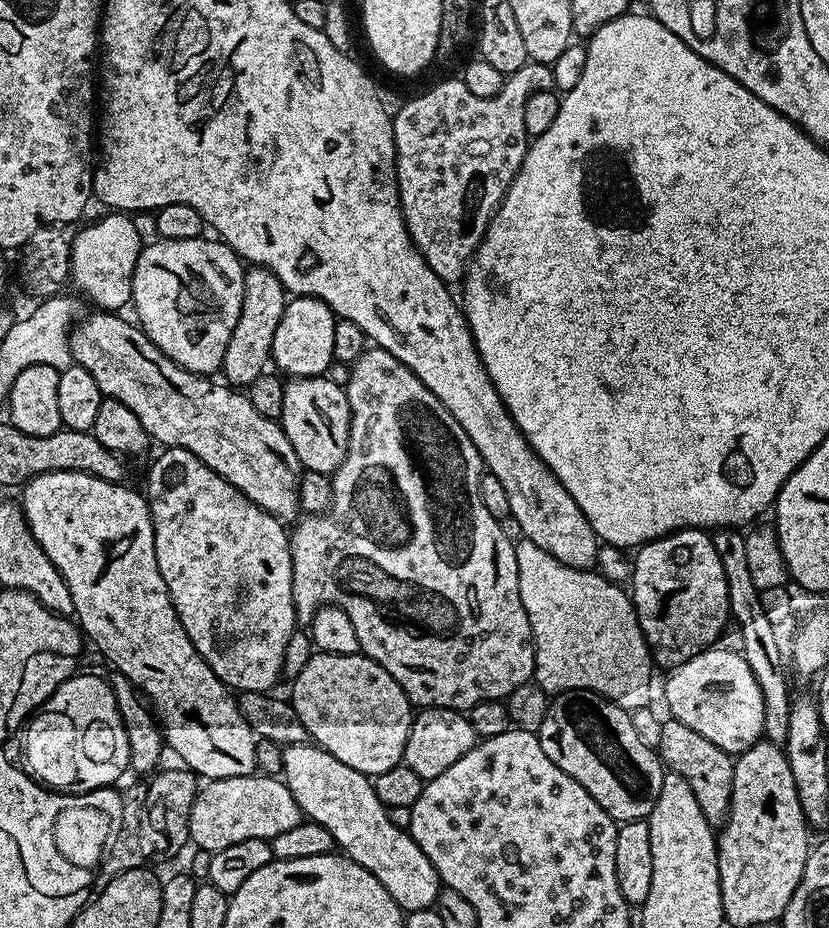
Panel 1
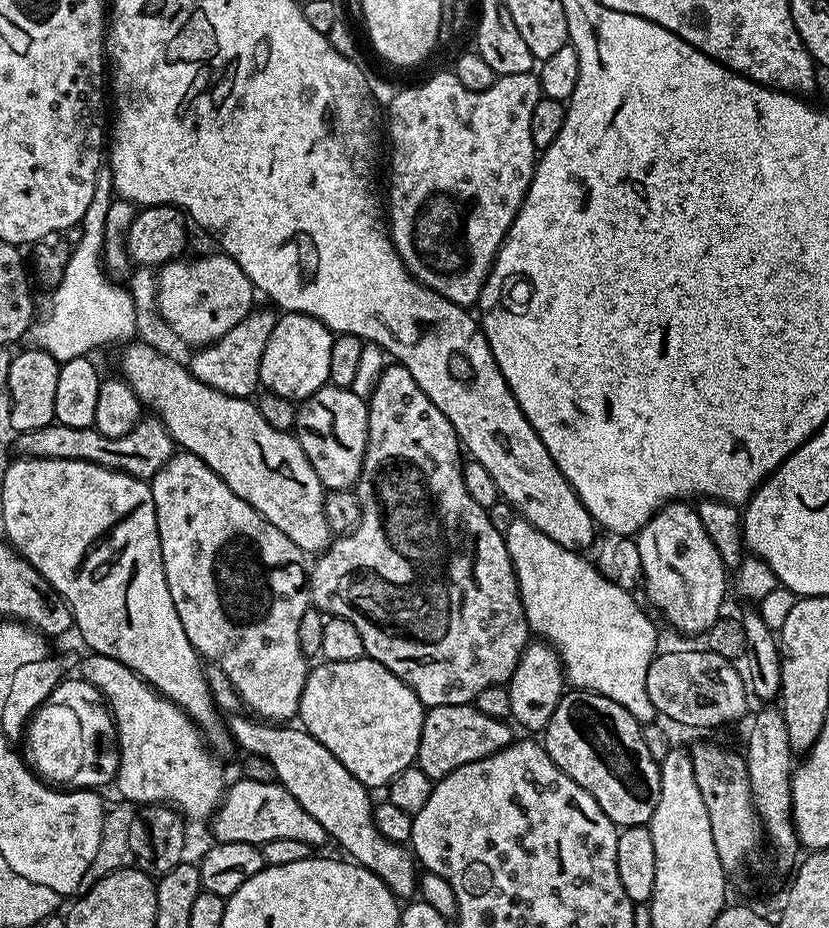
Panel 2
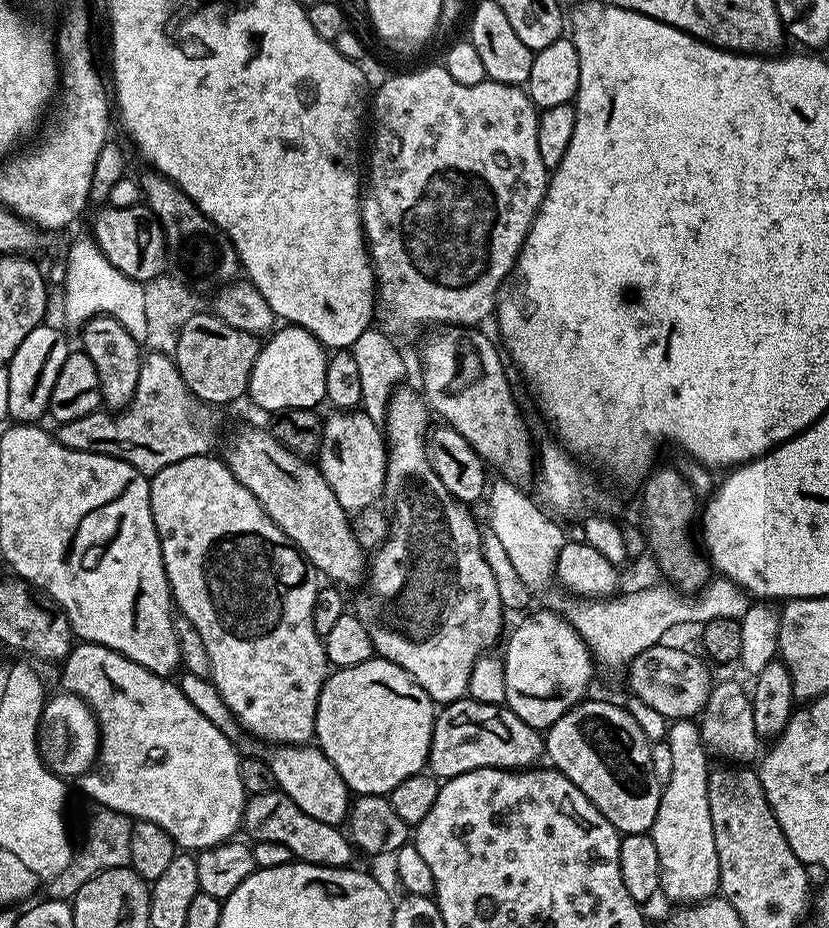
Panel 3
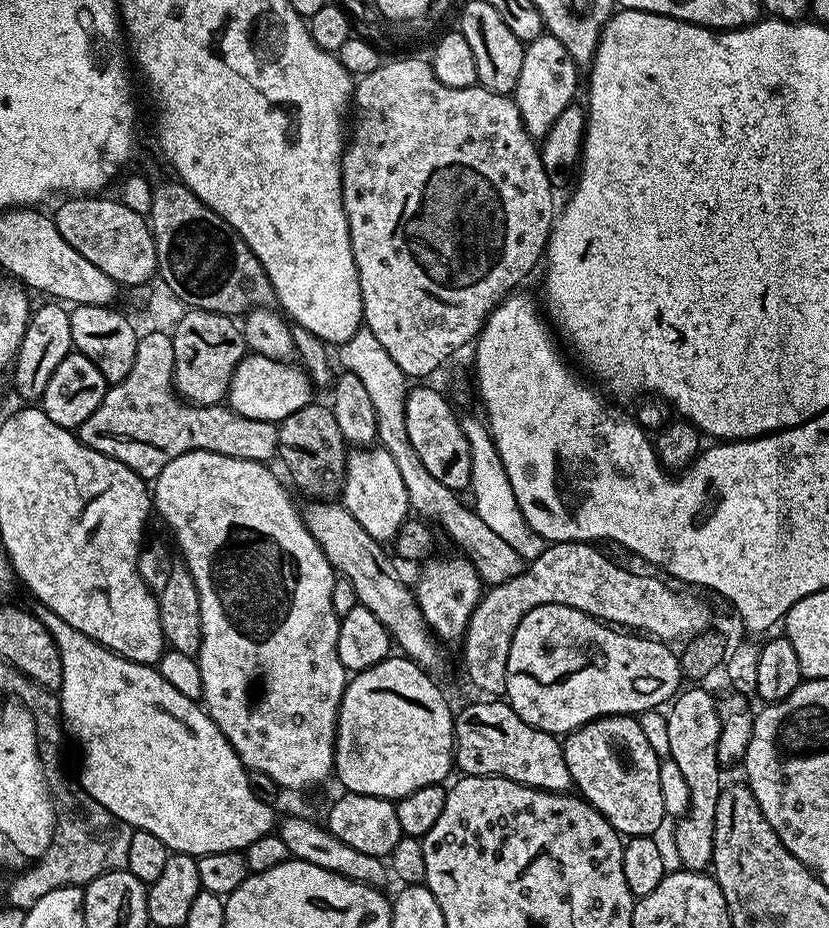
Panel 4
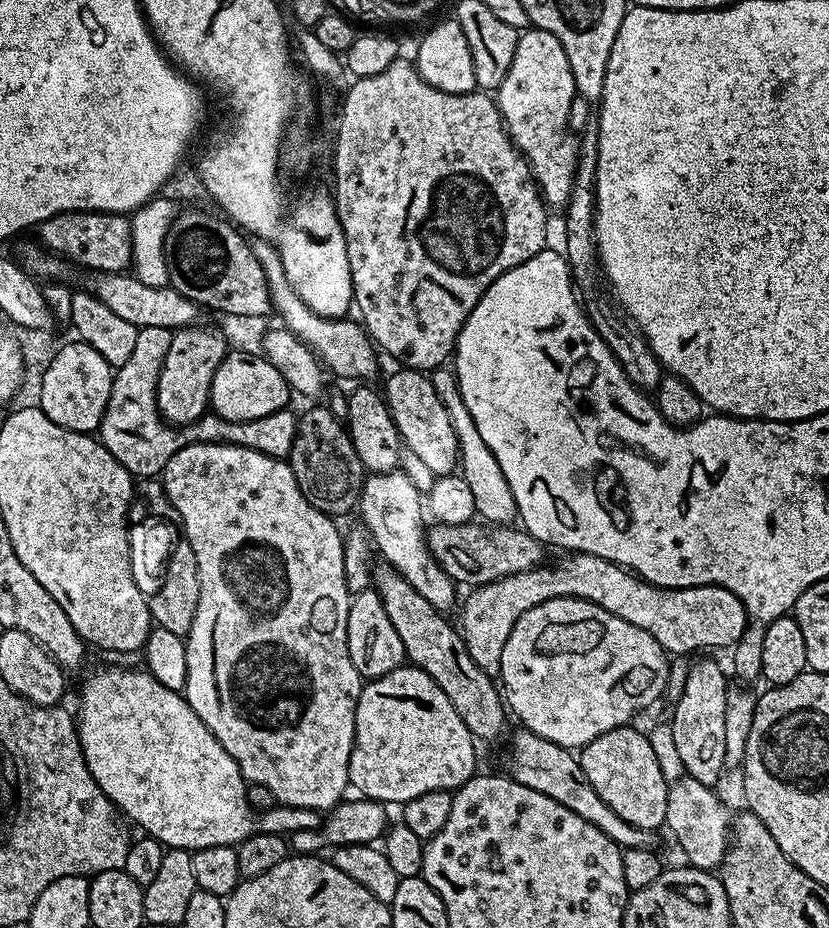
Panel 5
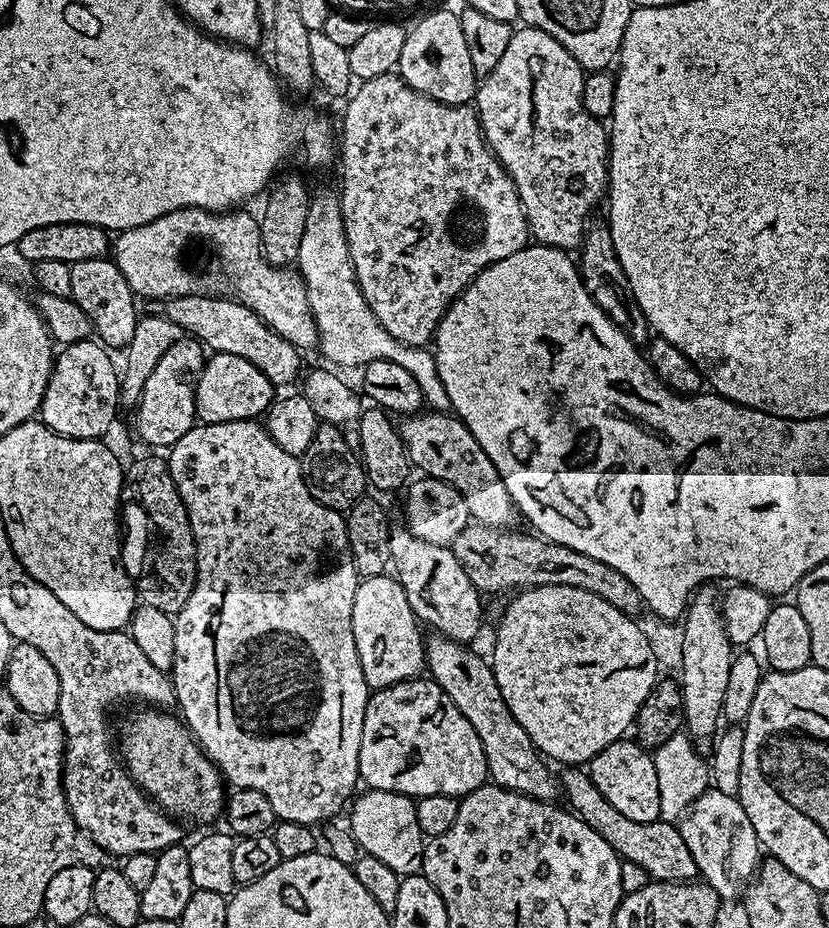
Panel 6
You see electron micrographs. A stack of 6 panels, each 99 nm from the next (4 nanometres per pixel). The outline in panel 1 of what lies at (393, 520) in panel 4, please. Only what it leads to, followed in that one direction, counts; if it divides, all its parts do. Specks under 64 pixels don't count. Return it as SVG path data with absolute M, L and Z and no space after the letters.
M298 376L289 379L284 385L282 394L282 412L278 423L283 428L286 438L290 438L290 446L294 446L294 454L300 459L301 469L309 472L322 472L331 474L337 466L346 458L348 439L350 438L350 402L348 393L343 387L340 388L334 381L323 376Z

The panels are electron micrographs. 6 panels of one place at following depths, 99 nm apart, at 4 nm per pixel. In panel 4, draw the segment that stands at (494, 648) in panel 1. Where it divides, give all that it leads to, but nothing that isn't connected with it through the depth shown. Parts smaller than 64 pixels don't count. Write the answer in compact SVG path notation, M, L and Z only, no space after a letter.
M463 555L448 556L445 560L432 558L423 565L424 577L414 584L416 600L429 628L441 641L459 641L468 629L470 618L482 595L482 579L470 559Z

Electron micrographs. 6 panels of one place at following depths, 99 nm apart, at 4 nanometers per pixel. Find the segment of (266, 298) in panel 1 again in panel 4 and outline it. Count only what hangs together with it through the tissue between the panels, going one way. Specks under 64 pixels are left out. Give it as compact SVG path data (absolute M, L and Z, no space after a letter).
M189 307L184 316L176 321L176 328L170 333L174 342L174 370L172 382L177 392L189 404L201 406L216 406L228 395L228 387L232 381L234 370L238 362L242 362L246 355L246 345L241 325L231 316L222 313L207 312L204 309Z

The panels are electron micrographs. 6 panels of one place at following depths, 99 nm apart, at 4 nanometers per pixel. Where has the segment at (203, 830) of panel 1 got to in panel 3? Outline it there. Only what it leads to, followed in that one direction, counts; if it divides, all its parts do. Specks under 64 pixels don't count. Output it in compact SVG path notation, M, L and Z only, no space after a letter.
M279 790L247 797L242 828L244 832L248 831L252 835L253 841L282 842L282 846L290 846L293 857L305 864L347 868L353 863L354 845L337 825L310 818L306 810L299 808L285 792Z

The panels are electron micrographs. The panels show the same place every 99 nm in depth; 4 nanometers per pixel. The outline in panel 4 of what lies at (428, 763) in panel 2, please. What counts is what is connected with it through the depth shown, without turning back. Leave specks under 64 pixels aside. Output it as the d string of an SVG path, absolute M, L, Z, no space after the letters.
M503 699L481 700L481 704L468 704L455 713L455 767L465 776L501 776L544 792L568 792L573 783L563 743L553 733L528 725Z

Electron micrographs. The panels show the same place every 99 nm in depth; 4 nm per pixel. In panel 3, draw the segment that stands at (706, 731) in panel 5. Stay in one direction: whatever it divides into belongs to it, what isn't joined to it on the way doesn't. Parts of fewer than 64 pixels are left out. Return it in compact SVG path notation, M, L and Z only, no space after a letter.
M677 720L669 727L666 741L674 763L670 780L662 785L658 814L650 835L658 849L660 892L677 905L699 904L713 899L720 886L718 850L714 846L714 826L710 822L708 774L710 757L702 744L699 723Z

